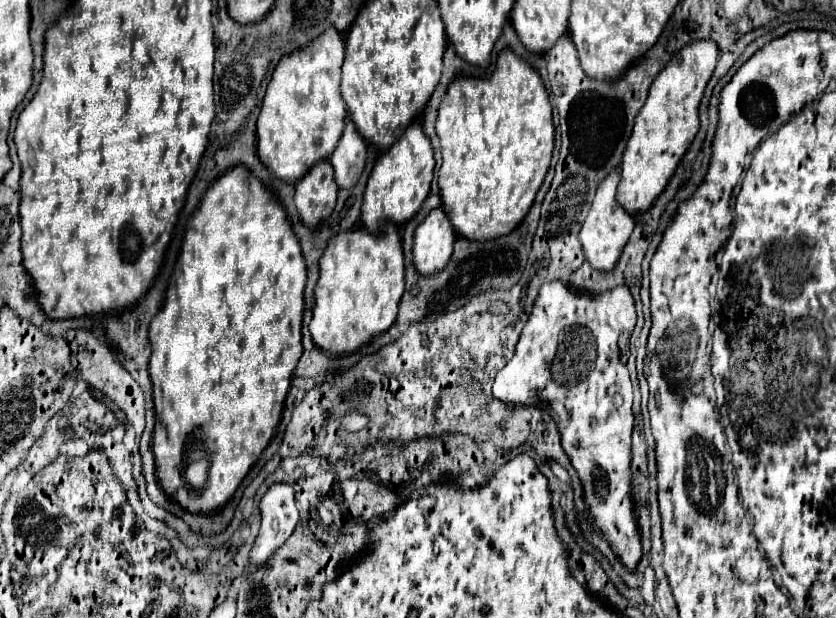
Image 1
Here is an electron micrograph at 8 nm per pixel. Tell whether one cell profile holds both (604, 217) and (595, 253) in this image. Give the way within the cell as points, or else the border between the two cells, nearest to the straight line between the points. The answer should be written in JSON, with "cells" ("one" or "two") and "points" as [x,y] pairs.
{"cells":"one","points":[[601,240],[593,252]]}

